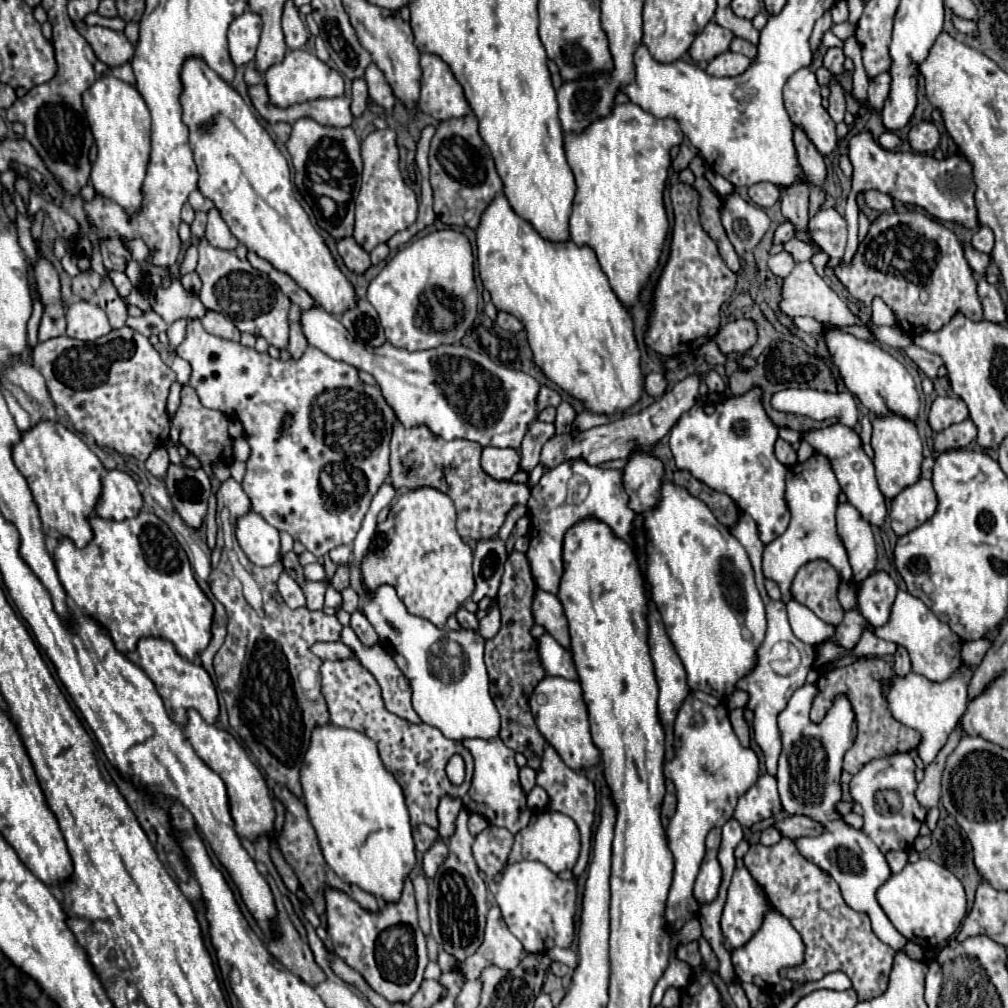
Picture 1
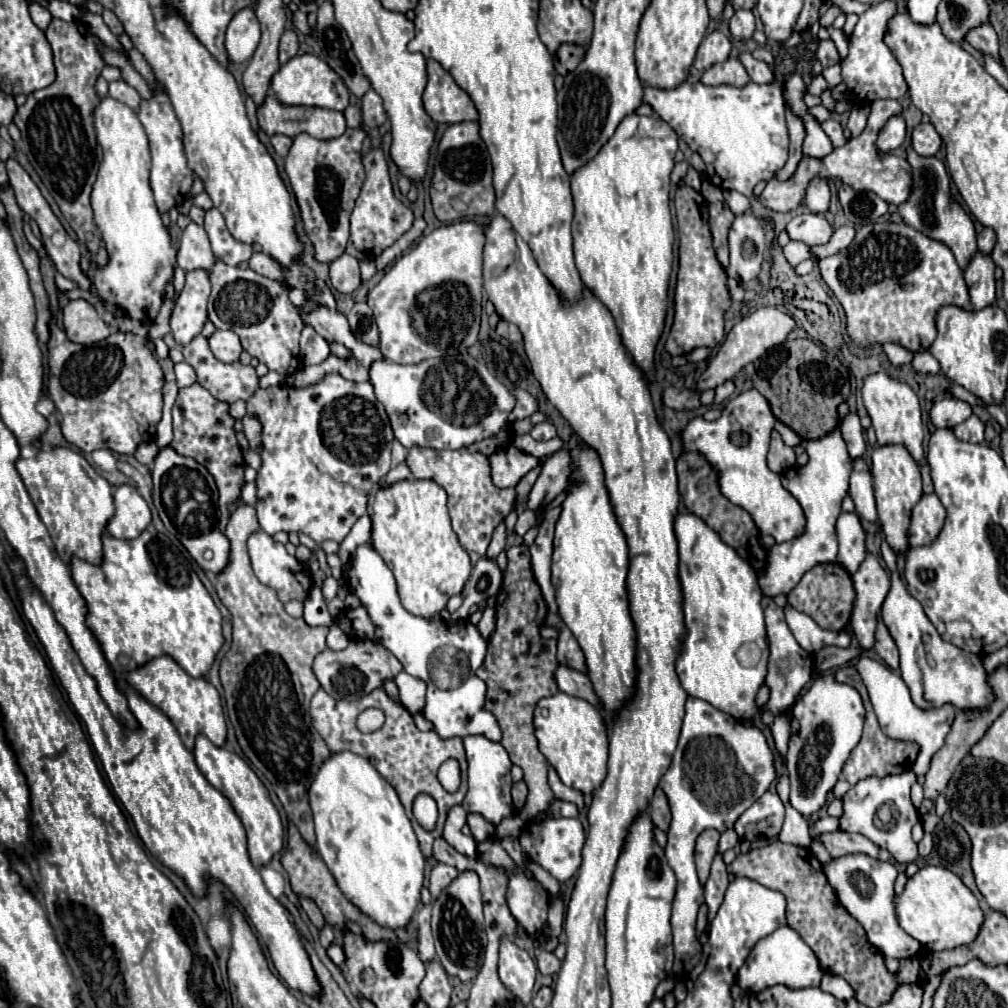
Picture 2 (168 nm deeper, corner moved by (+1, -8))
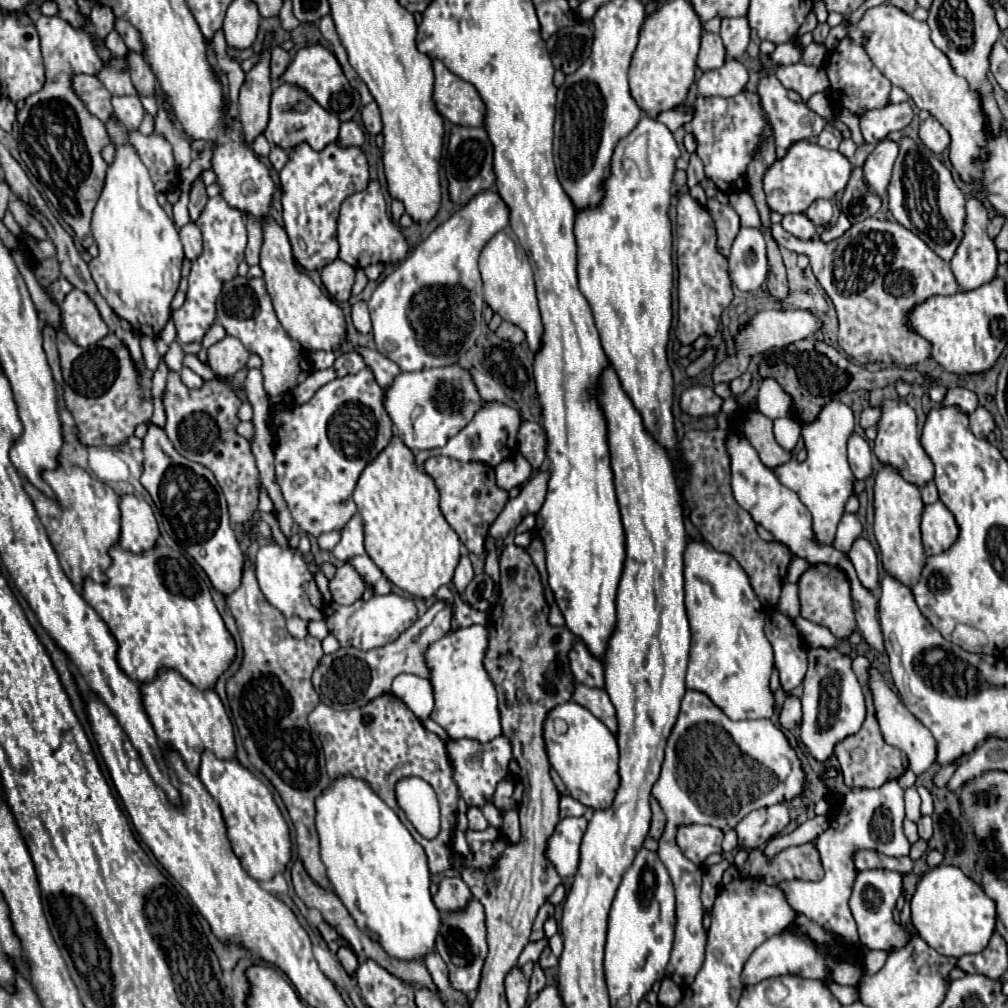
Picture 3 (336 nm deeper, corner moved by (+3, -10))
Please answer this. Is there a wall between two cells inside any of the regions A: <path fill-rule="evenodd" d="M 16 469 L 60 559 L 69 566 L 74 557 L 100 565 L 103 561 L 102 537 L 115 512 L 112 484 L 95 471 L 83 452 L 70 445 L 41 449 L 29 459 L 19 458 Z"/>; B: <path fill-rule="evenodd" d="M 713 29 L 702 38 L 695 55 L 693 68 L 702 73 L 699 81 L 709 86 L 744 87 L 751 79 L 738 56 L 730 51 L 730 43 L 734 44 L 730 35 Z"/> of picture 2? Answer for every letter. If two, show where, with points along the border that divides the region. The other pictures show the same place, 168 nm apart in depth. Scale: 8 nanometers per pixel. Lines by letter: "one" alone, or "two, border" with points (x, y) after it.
A: one
B: two, border (732, 54), (725, 60), (712, 64), (702, 73)

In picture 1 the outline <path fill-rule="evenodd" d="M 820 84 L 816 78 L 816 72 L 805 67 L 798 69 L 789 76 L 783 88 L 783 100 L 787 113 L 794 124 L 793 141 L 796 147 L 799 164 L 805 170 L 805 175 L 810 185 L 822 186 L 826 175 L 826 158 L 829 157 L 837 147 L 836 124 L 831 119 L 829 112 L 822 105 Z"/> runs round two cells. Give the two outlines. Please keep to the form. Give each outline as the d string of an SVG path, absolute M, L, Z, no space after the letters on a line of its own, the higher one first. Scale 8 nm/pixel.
M805 67L789 76L783 88L783 100L794 126L799 126L805 130L807 137L815 145L817 151L827 158L837 147L838 138L835 133L836 124L831 119L827 109L823 107L822 96L819 92L820 84L817 81L816 72L814 73L811 68Z
M799 126L793 128L793 141L799 164L805 170L809 184L821 187L828 174L825 156L817 151L805 130Z

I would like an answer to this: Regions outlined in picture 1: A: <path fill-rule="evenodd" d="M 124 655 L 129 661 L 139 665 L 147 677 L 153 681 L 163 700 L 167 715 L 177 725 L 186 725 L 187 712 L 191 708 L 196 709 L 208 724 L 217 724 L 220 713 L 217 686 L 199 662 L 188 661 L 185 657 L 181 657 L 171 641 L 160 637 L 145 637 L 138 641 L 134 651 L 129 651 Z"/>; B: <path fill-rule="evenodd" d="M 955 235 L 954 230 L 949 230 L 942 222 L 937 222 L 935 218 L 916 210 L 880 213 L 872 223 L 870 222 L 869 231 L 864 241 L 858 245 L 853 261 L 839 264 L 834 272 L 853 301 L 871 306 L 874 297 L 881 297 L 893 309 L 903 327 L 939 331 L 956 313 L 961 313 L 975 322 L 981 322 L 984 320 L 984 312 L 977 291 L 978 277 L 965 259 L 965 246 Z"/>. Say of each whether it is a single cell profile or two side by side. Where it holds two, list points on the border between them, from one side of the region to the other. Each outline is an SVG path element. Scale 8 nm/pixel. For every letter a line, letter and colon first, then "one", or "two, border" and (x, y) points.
A: one
B: one

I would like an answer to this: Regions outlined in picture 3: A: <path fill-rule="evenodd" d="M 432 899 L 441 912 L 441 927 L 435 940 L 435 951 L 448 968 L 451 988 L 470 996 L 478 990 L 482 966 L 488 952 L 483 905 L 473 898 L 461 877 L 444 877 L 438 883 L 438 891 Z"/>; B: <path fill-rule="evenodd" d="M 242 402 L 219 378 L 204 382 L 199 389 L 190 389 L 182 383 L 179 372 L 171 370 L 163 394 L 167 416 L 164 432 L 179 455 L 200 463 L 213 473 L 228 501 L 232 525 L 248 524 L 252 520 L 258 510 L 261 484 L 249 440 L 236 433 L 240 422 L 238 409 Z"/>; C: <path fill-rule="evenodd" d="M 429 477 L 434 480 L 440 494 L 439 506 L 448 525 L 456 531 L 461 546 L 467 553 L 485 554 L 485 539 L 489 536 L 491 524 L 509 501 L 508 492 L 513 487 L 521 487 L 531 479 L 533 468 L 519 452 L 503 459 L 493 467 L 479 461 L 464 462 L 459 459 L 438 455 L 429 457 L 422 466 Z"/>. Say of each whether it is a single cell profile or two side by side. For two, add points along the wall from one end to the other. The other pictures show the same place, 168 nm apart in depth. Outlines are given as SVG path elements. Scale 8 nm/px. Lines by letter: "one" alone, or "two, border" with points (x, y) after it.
A: two, border (473, 898), (460, 910), (441, 912)
B: one
C: two, border (493, 468), (495, 482), (508, 491)

